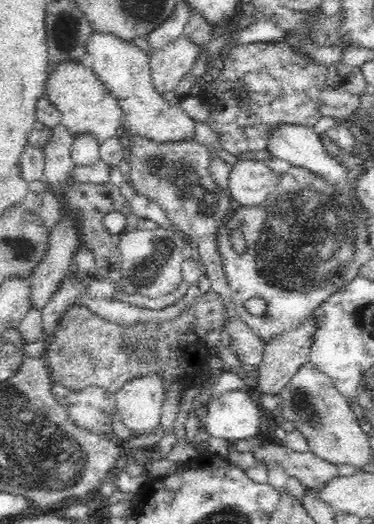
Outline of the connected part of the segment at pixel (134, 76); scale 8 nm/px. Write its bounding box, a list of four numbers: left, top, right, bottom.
[89,33,196,142]

